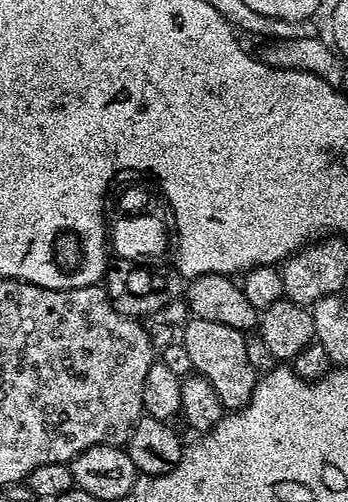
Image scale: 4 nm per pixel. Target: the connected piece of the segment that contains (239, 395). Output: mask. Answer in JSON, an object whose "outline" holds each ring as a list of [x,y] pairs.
{"outline":[[[194,316],[188,319],[181,326],[181,340],[189,352],[189,360],[193,360],[194,373],[205,376],[205,380],[217,388],[224,411],[239,410],[251,398],[257,381],[257,372],[249,364],[249,352],[245,352],[247,339],[244,331],[229,328],[229,324],[217,324],[214,320],[201,320]]]}

